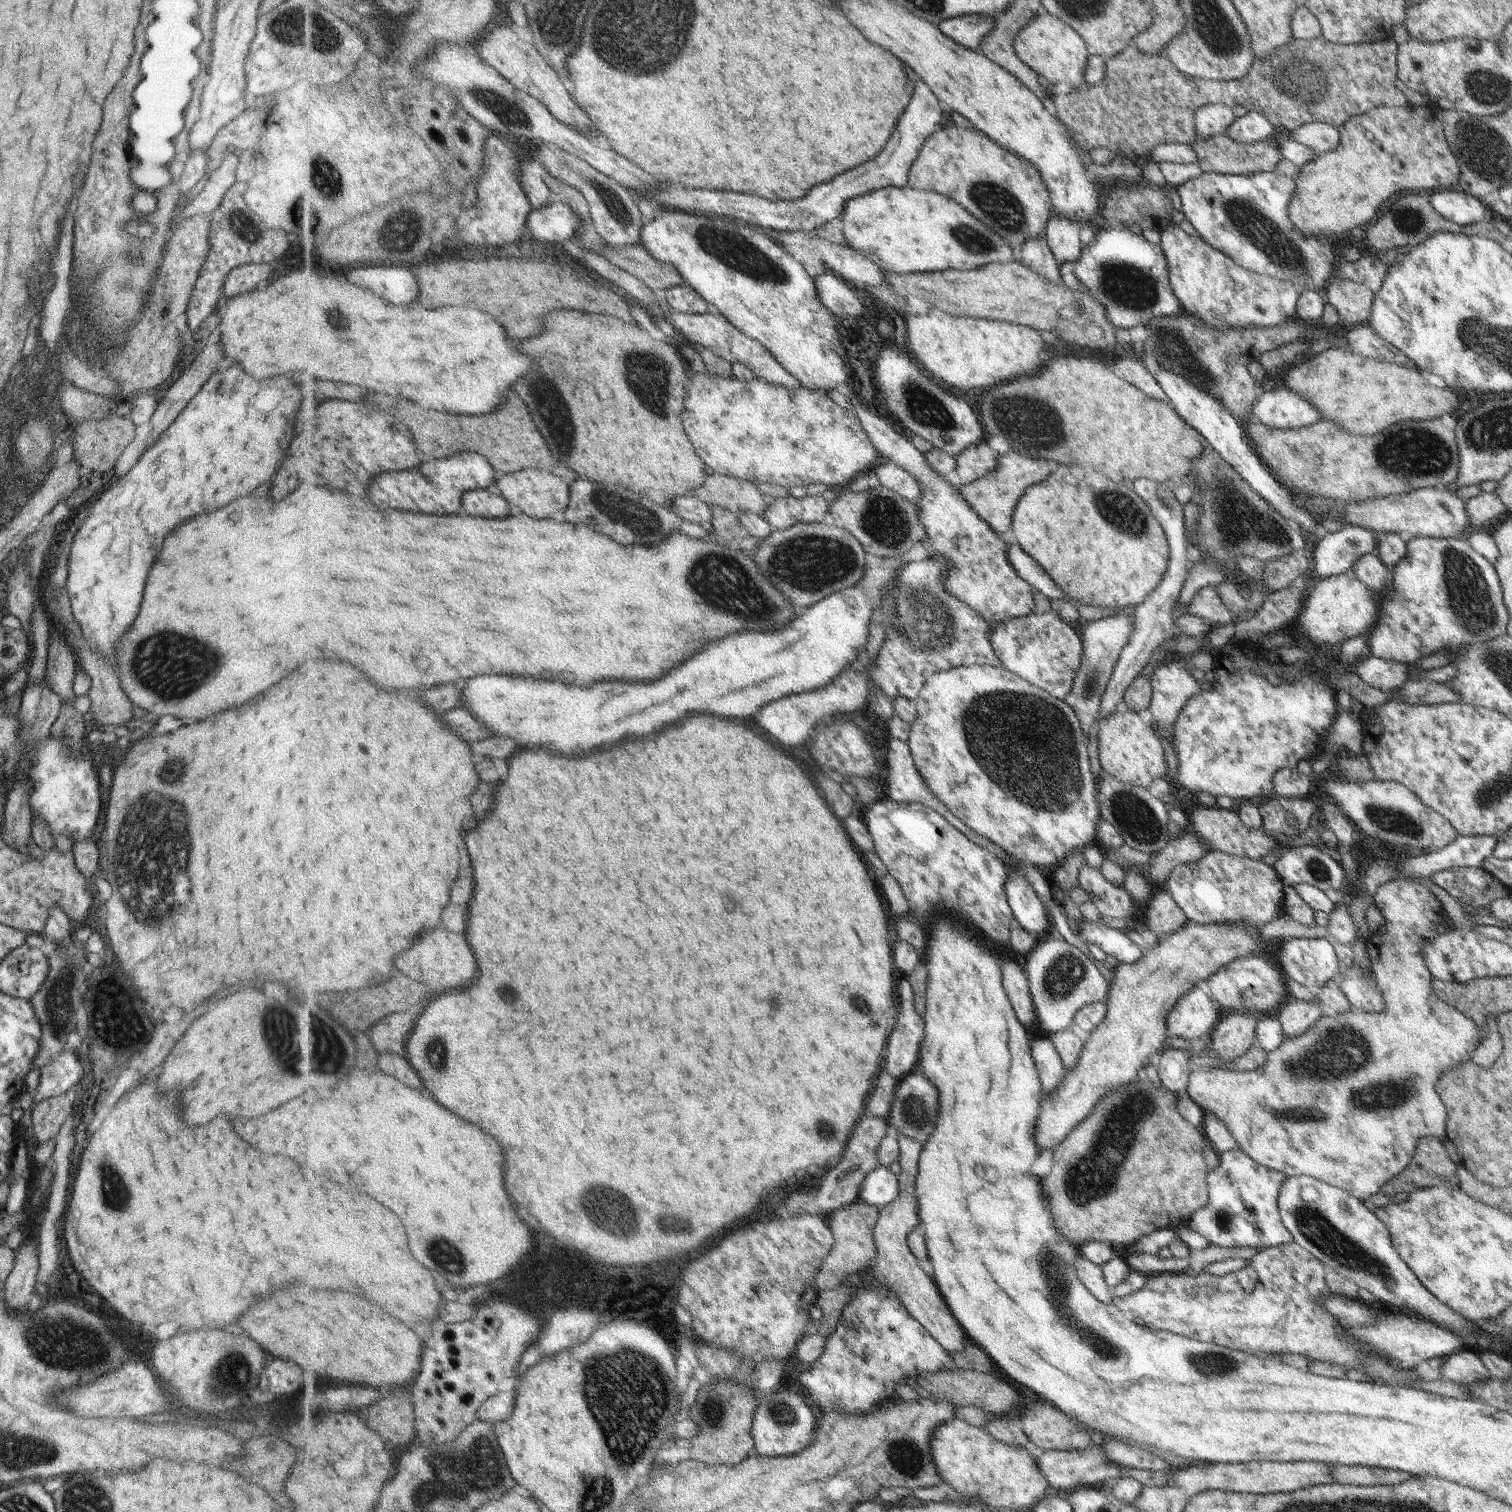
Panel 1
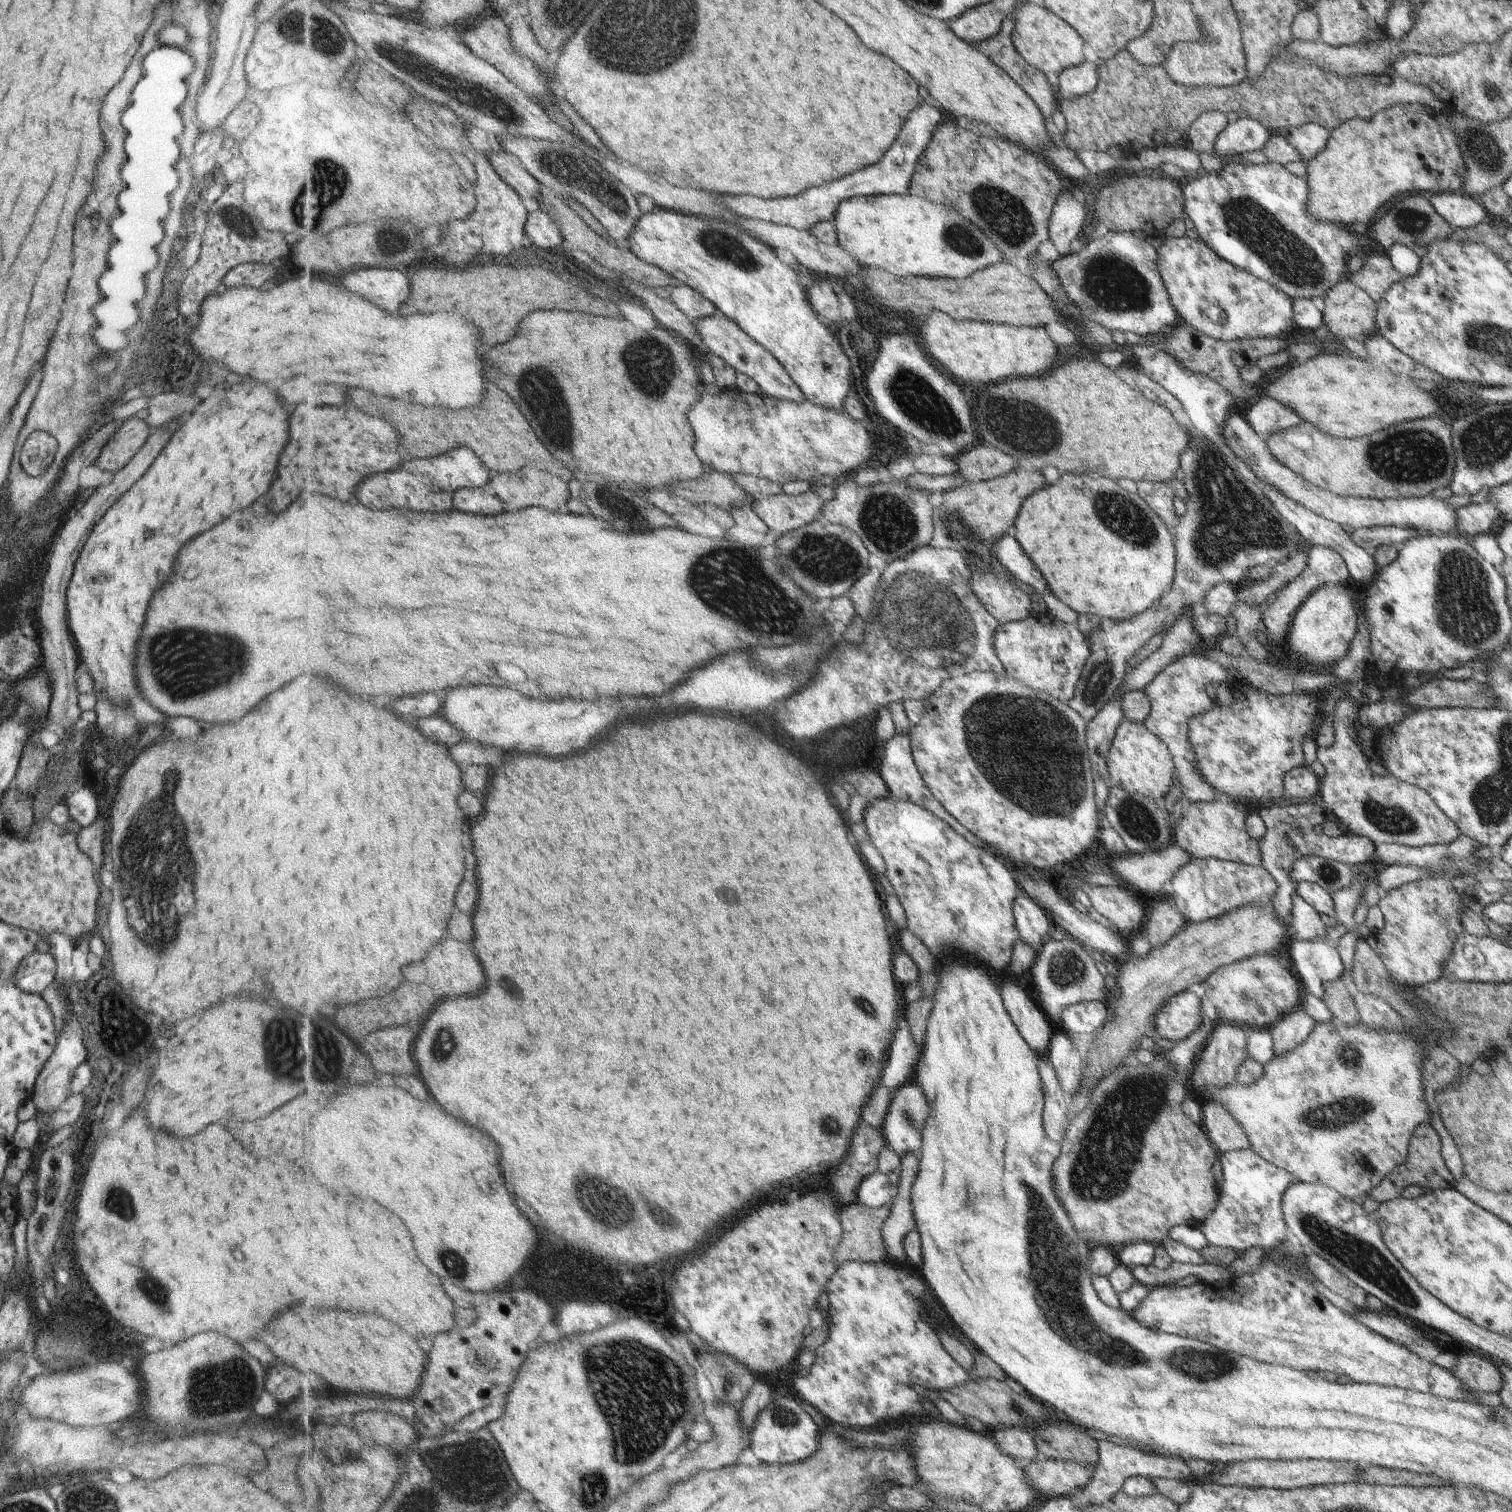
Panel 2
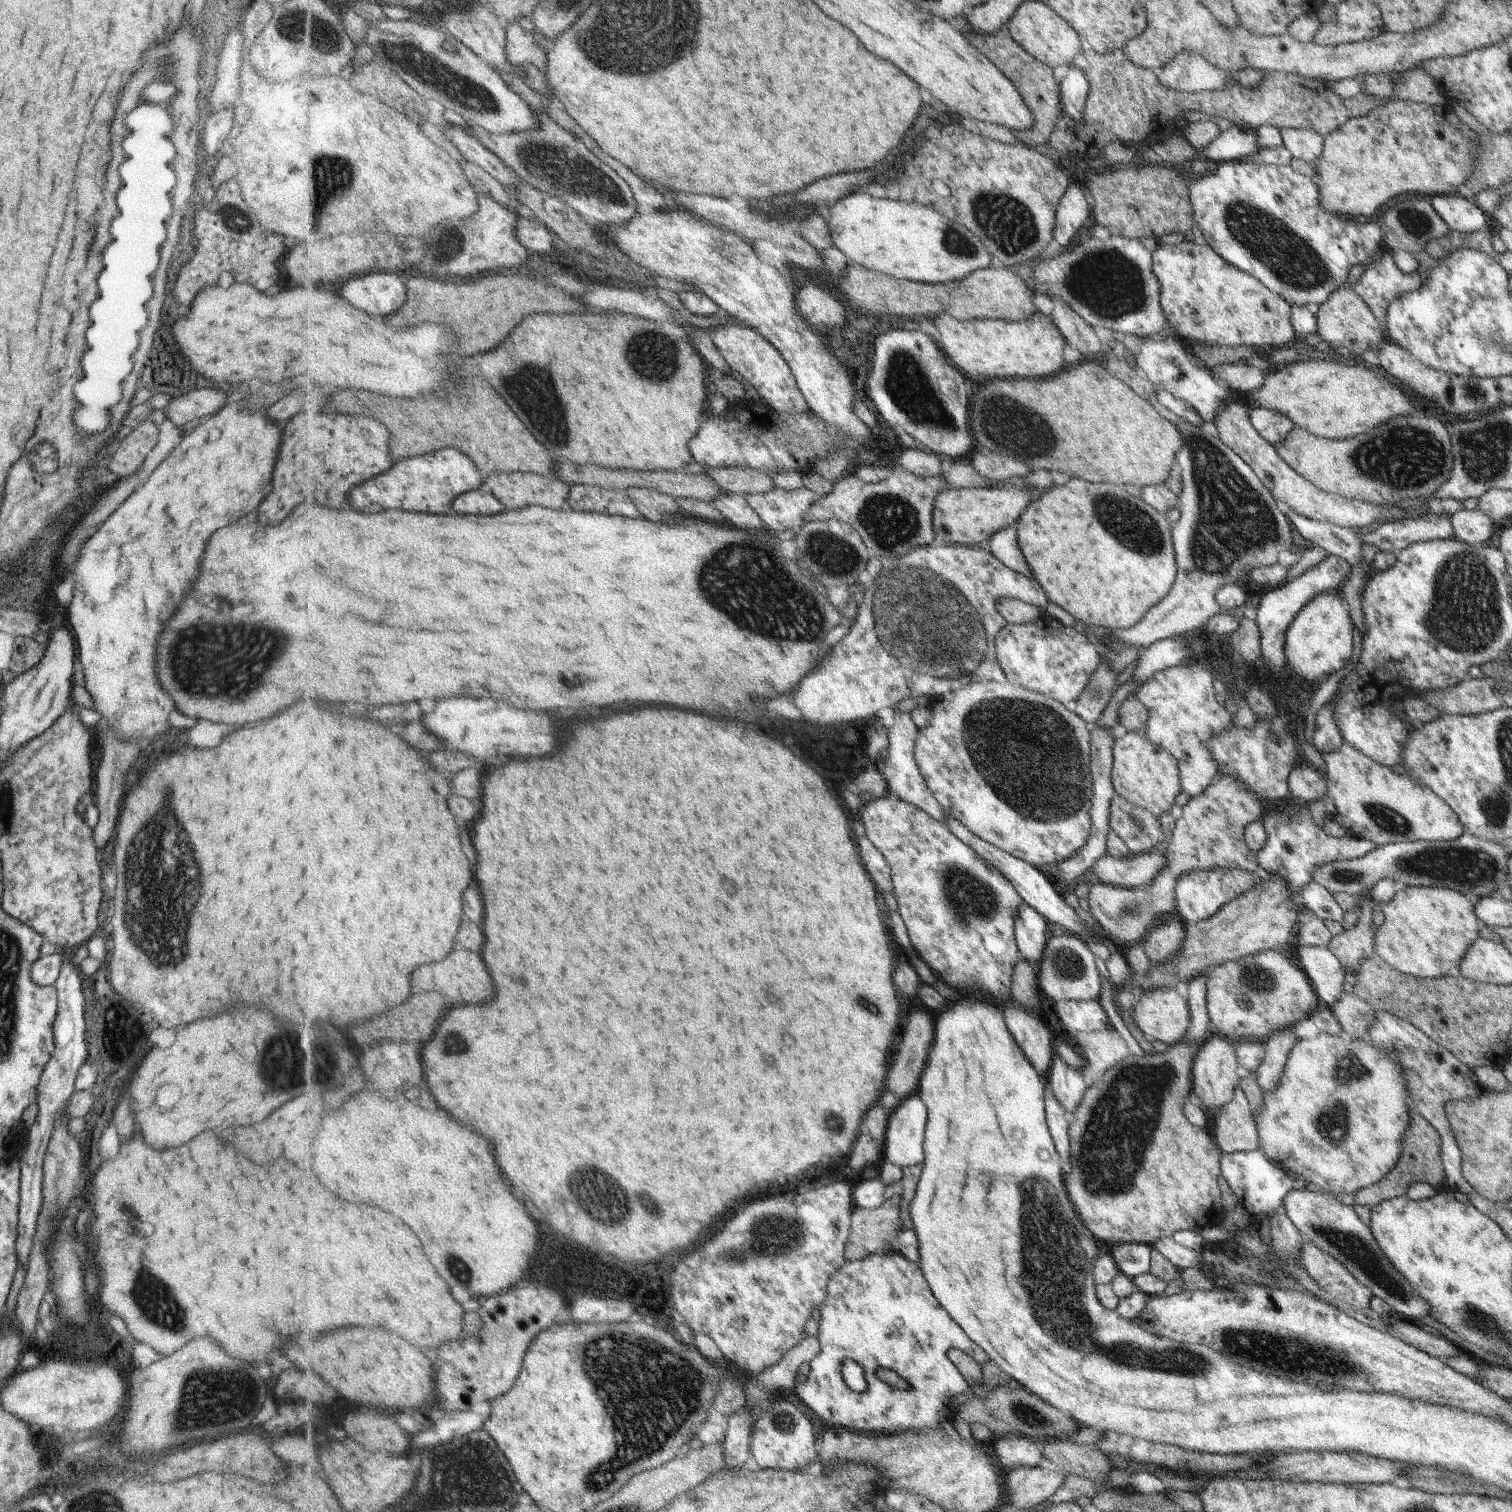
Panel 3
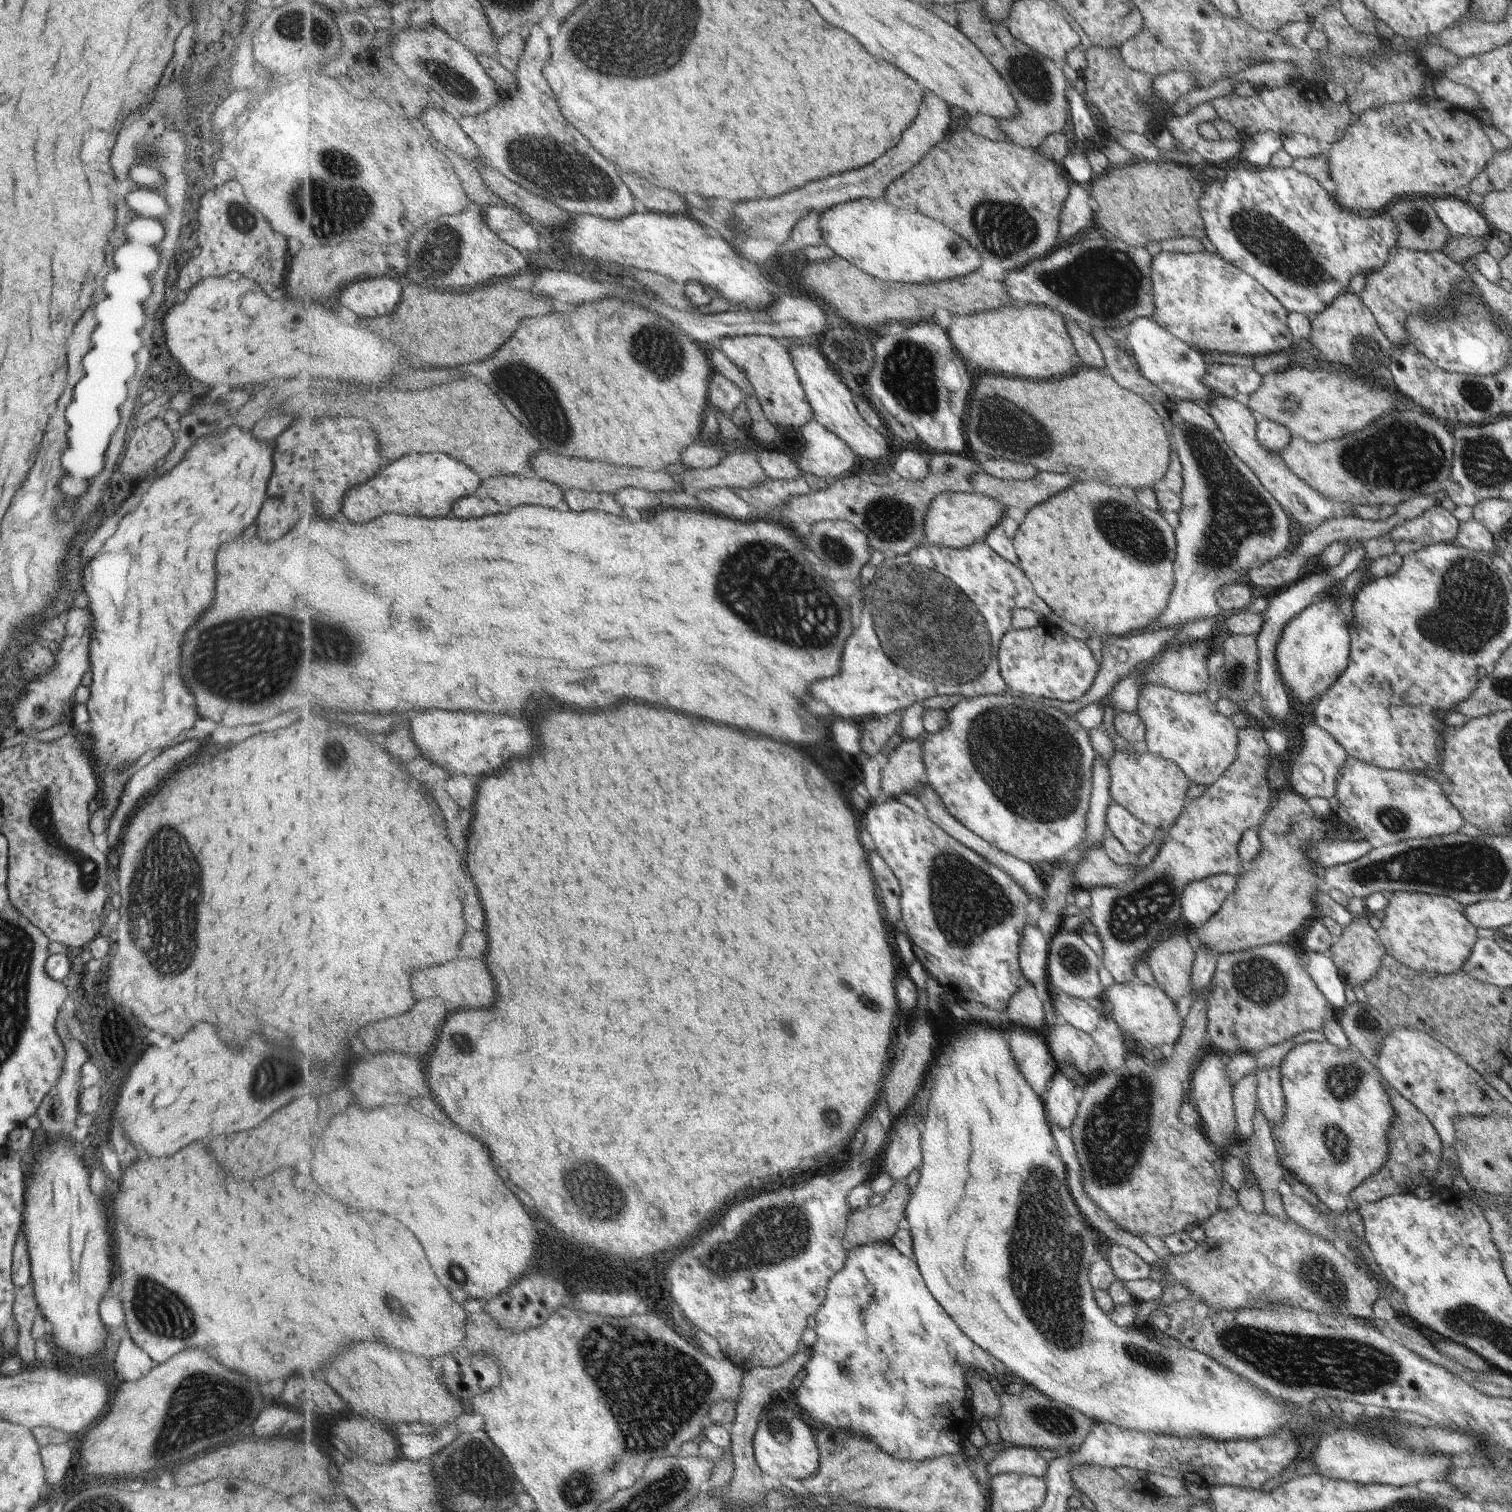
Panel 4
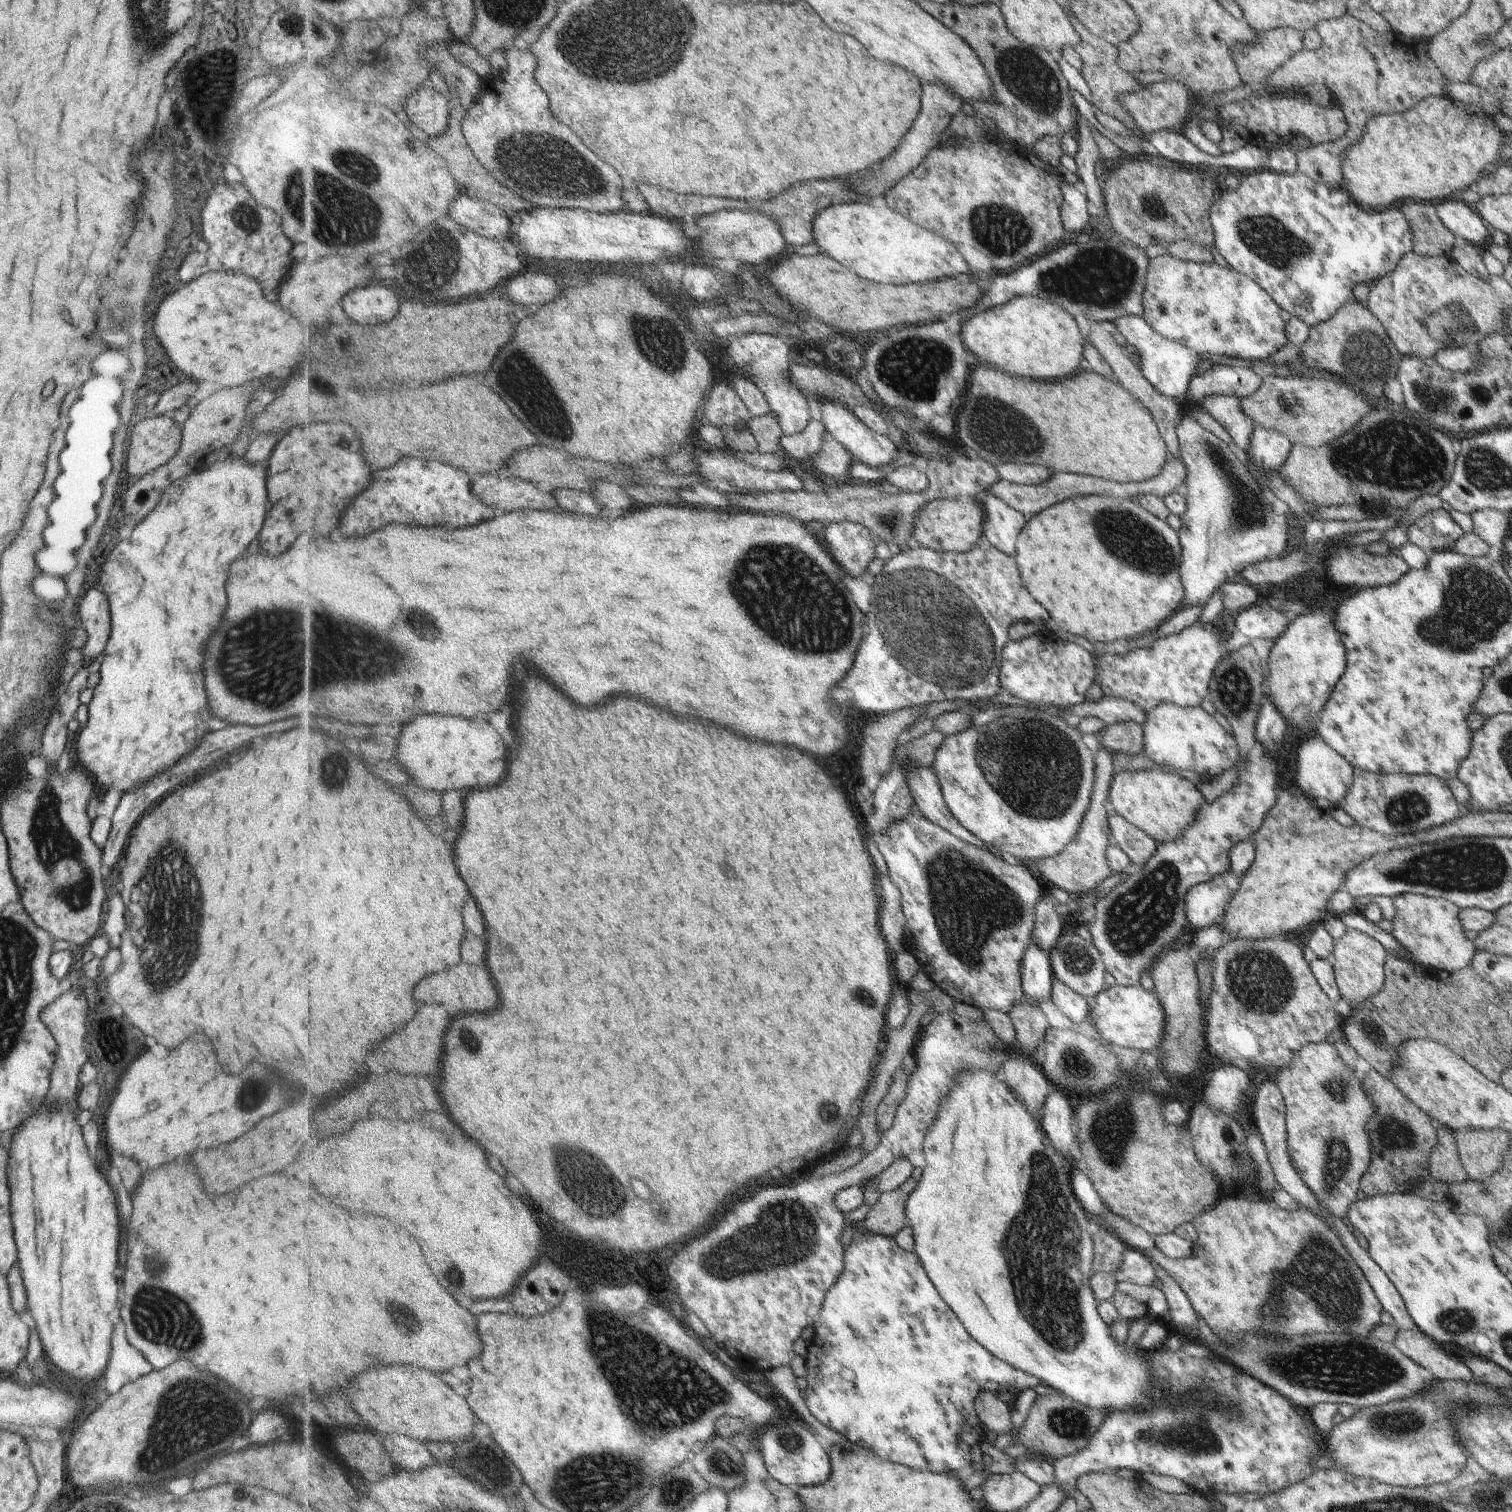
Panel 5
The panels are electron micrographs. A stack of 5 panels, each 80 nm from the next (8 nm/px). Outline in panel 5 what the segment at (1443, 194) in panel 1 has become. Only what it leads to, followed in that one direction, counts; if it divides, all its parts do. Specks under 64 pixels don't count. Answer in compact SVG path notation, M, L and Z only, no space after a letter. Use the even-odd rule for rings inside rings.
M1445 199L1434 204L1437 216L1443 226L1458 240L1482 247L1488 238L1488 228L1483 219L1462 201Z

